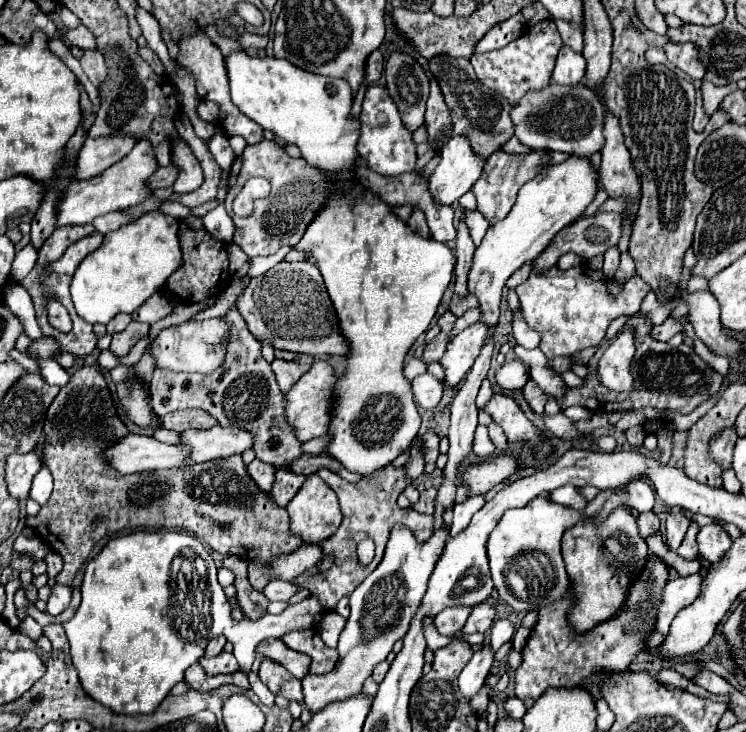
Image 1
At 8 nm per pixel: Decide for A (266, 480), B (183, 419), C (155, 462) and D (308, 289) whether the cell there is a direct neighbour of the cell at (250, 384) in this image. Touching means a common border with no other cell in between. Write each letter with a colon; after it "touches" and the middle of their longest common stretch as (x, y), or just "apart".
A: touches (264, 461)
B: touches (193, 408)
C: apart
D: touches (247, 326)

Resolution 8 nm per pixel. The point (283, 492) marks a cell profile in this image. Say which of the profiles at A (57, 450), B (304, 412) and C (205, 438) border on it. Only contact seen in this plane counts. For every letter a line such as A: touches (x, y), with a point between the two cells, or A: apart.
A: touches (275, 502)
B: apart
C: apart

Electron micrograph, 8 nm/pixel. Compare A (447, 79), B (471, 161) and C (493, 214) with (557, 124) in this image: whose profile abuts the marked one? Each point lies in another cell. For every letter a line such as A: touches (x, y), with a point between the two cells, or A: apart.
A: touches (511, 120)
B: apart
C: touches (541, 150)

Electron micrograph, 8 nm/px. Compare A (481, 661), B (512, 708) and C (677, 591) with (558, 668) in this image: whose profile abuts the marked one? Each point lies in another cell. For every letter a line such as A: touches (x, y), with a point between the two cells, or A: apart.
A: apart
B: touches (521, 701)
C: touches (655, 613)

